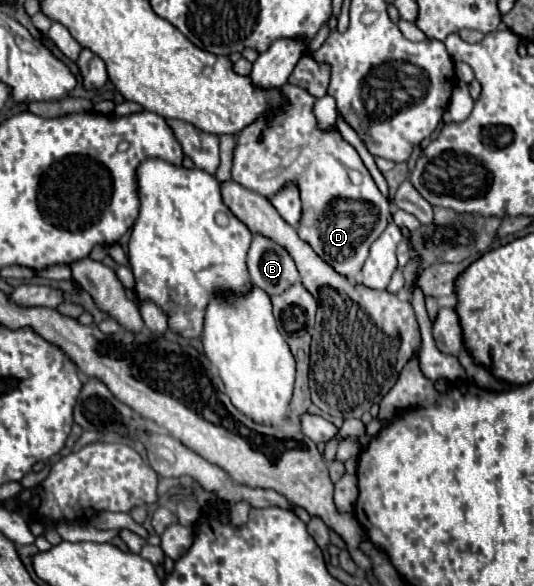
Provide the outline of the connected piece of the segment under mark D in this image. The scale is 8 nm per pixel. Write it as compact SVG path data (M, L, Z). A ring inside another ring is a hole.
M291 84L283 86L281 90L289 98L287 112L277 114L271 124L257 120L237 136L237 146L233 154L233 170L231 170L233 180L267 198L273 196L277 190L281 190L287 182L297 182L301 190L301 202L303 202L299 238L307 242L317 252L317 256L321 256L337 274L345 276L347 280L355 280L369 254L369 246L387 228L389 200L379 192L377 184L369 178L369 170L361 162L357 150L351 144L347 144L339 132L321 132L317 128L317 120L313 114L315 98L307 90L299 86L291 86ZM353 170L361 174L361 180L357 184L349 176Z

